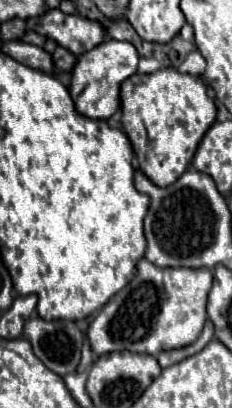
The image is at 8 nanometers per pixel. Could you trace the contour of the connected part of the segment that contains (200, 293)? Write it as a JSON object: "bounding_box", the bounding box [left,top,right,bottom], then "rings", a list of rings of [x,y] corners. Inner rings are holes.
{"bounding_box":[85,258,213,356],"rings":[[[141,258],[137,272],[137,278],[117,292],[87,326],[85,334],[97,356],[121,350],[157,356],[163,350],[189,346],[201,334],[207,320],[207,294],[213,284],[209,268],[157,268]]]}

